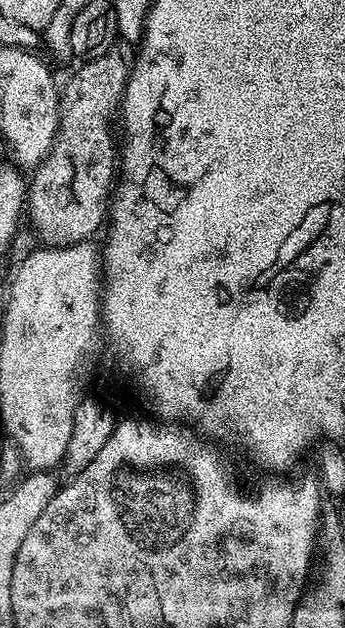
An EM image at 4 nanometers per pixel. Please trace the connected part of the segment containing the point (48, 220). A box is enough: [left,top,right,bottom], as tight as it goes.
[27,43,134,248]

